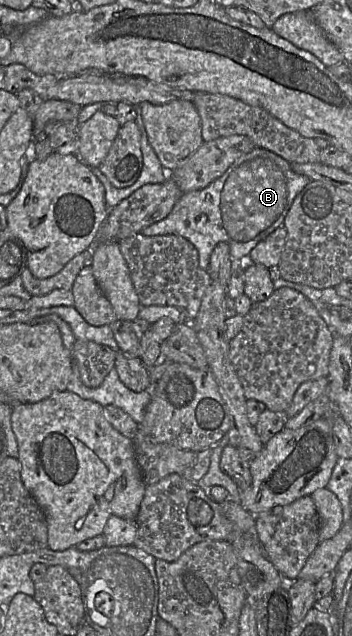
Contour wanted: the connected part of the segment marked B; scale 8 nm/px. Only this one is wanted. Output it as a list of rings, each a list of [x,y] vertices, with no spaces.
[[[260,147],[242,155],[225,173],[201,190],[183,194],[170,213],[162,220],[144,228],[145,236],[179,235],[187,239],[198,250],[199,266],[208,270],[210,257],[220,242],[229,245],[230,256],[234,263],[245,263],[251,250],[277,228],[284,225],[285,218],[297,195],[312,182],[309,177],[295,173],[291,163],[277,154]]]

